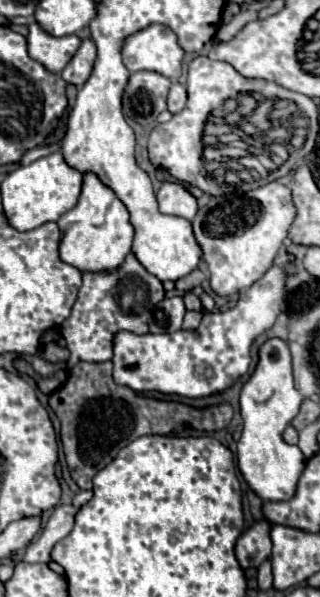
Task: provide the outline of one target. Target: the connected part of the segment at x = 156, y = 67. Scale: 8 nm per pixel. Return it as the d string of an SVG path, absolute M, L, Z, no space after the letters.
M150 25L144 31L130 35L122 49L124 65L128 71L154 71L168 79L182 75L184 51L176 35L162 25Z

